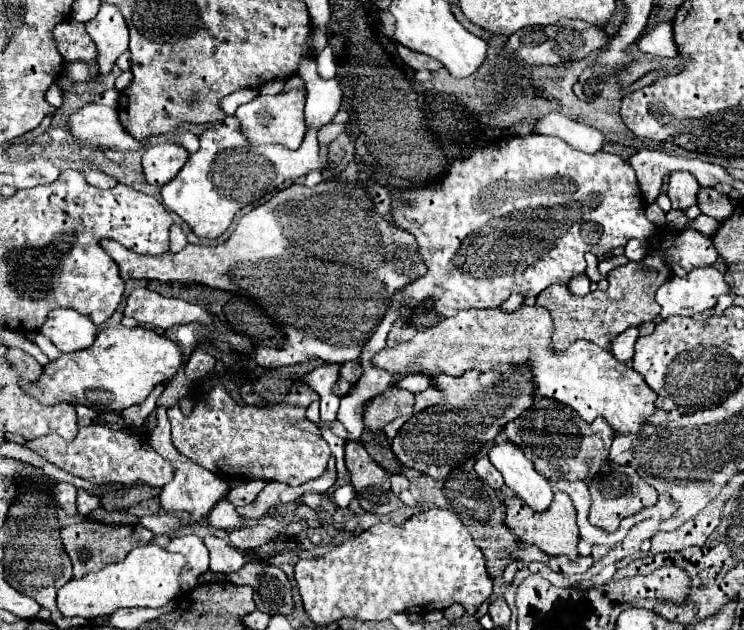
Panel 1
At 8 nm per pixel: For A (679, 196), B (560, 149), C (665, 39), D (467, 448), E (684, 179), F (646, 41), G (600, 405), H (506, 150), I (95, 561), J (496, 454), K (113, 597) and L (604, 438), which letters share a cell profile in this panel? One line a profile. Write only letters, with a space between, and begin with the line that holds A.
A E
B H
C F
D
G
I
J
K
L

